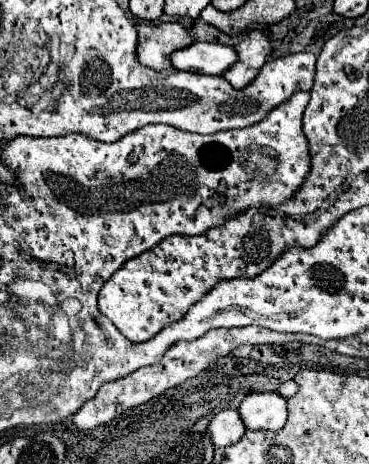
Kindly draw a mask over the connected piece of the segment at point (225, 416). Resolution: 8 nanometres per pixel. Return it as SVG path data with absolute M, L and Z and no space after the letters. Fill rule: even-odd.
M227 409L227 411L221 411L217 413L211 423L209 423L209 433L213 437L213 443L215 447L227 447L227 445L233 445L237 443L243 433L247 431L241 415L237 409Z

